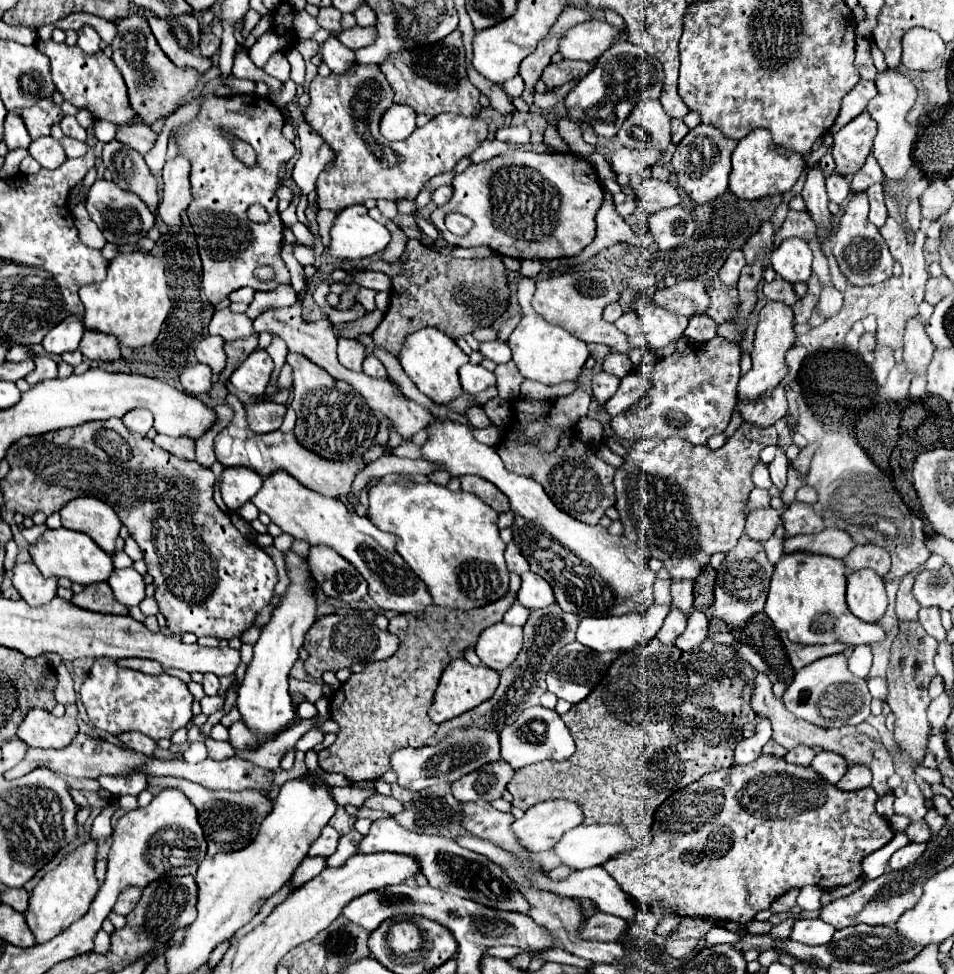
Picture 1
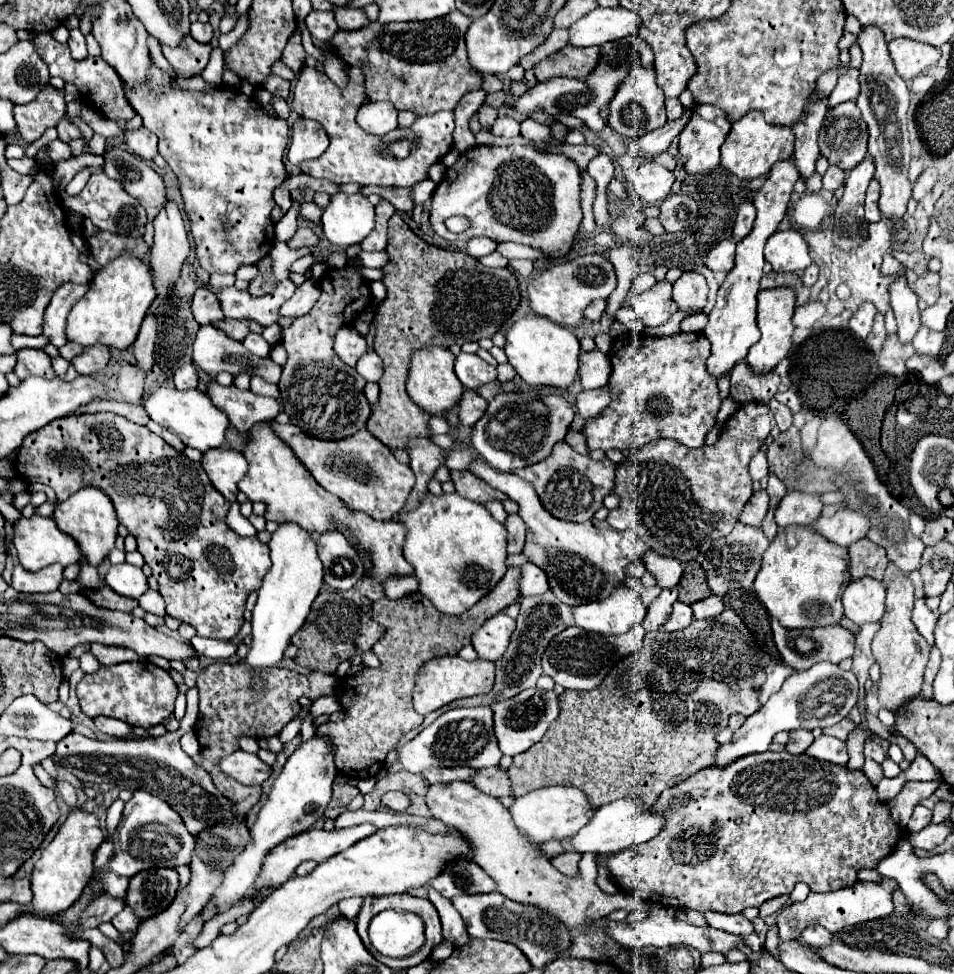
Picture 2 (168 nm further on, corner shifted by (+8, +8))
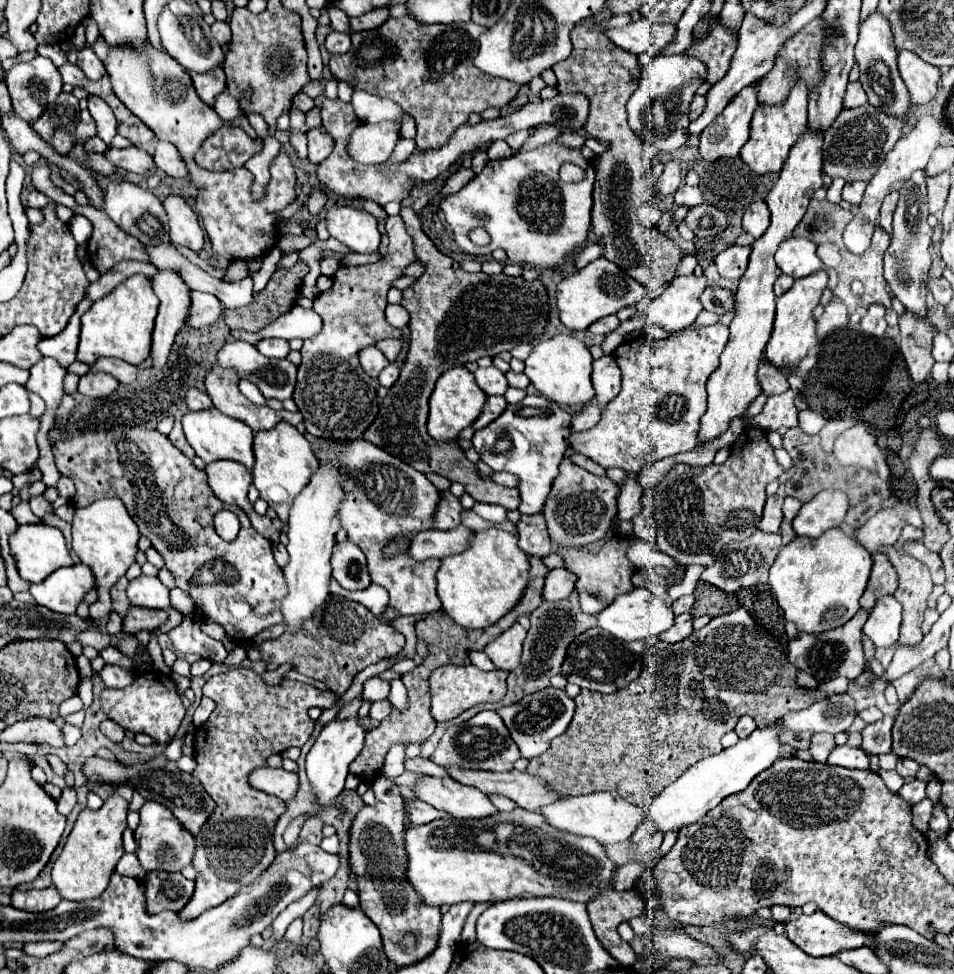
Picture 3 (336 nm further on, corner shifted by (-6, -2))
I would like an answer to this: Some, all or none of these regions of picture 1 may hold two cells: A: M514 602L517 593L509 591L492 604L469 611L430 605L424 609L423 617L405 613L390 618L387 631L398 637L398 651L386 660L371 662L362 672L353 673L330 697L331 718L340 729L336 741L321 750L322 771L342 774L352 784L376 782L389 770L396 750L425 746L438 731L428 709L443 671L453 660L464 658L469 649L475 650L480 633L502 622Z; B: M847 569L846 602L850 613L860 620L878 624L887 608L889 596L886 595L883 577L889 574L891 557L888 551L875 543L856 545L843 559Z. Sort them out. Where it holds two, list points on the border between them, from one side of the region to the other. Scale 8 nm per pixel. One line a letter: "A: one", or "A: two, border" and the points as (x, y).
A: one
B: two, border (848, 574), (853, 570), (871, 568), (882, 577)

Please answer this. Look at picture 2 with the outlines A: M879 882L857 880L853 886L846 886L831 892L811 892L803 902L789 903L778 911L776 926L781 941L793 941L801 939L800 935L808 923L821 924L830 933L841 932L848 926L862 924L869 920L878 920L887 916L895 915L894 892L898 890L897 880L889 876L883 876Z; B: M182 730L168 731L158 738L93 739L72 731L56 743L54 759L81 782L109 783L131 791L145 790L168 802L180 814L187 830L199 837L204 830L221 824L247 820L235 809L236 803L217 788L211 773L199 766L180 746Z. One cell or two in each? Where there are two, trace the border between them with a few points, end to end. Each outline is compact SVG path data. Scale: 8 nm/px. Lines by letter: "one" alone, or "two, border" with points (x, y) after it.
A: one
B: one

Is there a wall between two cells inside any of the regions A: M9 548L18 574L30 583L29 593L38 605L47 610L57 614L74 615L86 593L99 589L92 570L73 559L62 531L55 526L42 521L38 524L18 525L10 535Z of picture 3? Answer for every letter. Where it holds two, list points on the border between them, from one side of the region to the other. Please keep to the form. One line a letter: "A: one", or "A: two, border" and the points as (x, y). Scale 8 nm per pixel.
A: two, border (75, 562), (67, 566), (58, 567), (45, 578), (30, 585)

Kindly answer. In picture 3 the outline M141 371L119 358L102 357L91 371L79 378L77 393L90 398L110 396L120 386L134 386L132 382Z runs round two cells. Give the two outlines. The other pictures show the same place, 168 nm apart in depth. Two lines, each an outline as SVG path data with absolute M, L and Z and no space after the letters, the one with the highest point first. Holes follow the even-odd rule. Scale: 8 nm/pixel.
M102 357L102 359L95 361L91 371L106 372L113 375L120 386L134 386L132 382L136 380L136 376L141 375L141 371L133 364L111 357Z
M90 371L79 378L77 393L90 398L104 398L119 389L118 380L106 372Z

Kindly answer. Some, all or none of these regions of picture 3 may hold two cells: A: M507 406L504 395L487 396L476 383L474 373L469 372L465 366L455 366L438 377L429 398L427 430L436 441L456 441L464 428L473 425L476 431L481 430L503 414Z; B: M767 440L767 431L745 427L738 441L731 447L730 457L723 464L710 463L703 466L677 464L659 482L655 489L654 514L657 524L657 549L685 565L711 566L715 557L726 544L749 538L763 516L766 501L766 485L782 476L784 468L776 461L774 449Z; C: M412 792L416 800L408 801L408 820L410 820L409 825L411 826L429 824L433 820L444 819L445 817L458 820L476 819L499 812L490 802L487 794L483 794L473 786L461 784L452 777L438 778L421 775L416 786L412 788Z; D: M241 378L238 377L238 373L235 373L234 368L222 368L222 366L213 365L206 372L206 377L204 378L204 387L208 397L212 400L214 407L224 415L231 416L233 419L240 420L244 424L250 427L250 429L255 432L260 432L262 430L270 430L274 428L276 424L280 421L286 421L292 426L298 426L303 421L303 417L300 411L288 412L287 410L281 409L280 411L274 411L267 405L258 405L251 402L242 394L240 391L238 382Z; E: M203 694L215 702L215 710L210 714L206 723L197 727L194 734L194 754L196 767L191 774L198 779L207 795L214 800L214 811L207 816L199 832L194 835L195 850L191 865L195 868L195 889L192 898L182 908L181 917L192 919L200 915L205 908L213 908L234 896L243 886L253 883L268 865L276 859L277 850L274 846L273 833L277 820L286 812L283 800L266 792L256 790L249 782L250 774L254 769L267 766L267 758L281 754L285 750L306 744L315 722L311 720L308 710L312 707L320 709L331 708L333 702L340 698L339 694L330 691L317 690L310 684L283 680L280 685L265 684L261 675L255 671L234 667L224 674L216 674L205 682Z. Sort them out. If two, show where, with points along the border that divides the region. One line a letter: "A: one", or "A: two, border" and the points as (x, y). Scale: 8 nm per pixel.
A: two, border (488, 396), (481, 410), (473, 424)
B: one
C: two, border (416, 799), (434, 805), (447, 816)
D: one
E: one

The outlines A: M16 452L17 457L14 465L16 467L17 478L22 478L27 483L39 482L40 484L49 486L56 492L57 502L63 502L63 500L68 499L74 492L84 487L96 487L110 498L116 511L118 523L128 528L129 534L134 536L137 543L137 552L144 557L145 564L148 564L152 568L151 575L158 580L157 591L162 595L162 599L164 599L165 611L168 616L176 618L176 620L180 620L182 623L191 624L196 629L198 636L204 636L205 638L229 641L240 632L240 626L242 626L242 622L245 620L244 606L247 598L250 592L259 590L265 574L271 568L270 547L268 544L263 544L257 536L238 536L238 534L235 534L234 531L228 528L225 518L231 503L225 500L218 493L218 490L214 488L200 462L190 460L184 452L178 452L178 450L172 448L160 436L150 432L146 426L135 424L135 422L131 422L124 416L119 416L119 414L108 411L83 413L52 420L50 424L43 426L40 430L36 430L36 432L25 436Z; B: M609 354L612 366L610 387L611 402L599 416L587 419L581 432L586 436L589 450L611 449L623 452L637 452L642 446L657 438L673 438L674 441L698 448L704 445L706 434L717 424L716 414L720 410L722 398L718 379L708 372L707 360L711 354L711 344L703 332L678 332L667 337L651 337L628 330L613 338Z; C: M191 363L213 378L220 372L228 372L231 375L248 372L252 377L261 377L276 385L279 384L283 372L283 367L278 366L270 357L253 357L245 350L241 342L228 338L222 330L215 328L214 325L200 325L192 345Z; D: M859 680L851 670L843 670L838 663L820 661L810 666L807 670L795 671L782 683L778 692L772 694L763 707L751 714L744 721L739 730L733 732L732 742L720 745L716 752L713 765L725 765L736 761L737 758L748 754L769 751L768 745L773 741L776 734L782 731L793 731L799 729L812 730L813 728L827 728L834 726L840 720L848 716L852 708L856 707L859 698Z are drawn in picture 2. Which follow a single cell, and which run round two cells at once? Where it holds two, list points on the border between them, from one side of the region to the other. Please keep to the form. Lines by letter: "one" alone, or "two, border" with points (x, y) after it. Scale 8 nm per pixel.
A: one
B: one
C: one
D: one

